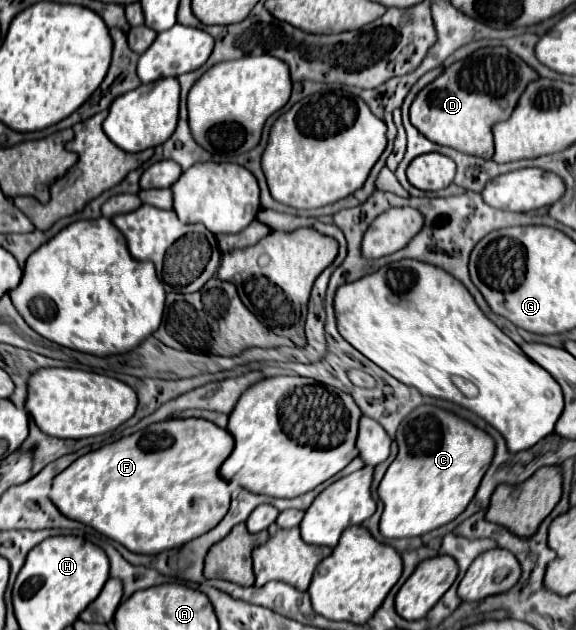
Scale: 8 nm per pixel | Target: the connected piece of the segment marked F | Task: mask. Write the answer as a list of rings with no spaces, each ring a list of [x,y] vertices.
[[[173,418],[173,420],[165,420],[165,422],[157,422],[157,424],[151,424],[147,430],[141,430],[141,432],[135,432],[131,436],[125,436],[117,442],[111,442],[107,446],[101,446],[99,450],[93,450],[93,452],[87,452],[85,456],[77,458],[69,468],[65,468],[61,474],[55,476],[53,480],[53,490],[51,490],[51,502],[71,520],[77,520],[77,522],[83,522],[91,528],[95,528],[97,532],[101,532],[103,536],[123,544],[127,550],[135,552],[135,554],[159,554],[163,550],[169,550],[169,548],[175,548],[175,546],[183,546],[187,544],[189,540],[205,534],[207,530],[215,528],[219,524],[219,520],[227,514],[229,510],[229,500],[231,500],[231,492],[227,488],[227,482],[219,476],[219,466],[223,464],[223,460],[231,454],[233,450],[233,436],[215,426],[213,422],[209,420],[203,420],[203,418]]]

